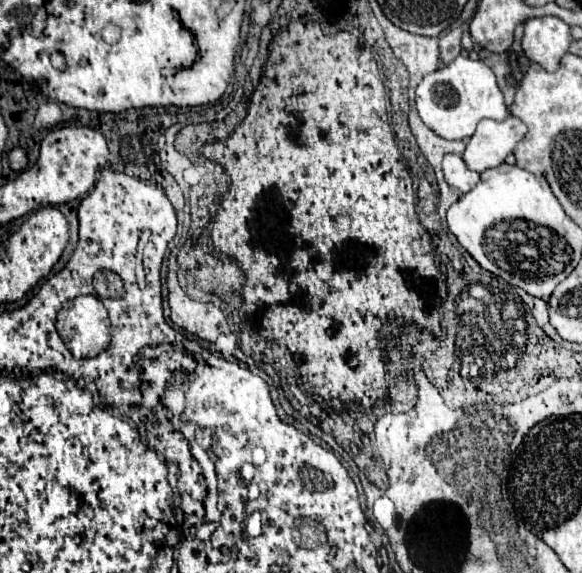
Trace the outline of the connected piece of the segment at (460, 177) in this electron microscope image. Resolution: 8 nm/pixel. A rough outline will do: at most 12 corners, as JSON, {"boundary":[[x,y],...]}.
{"boundary":[[445,155],[443,173],[449,187],[471,191],[479,173],[465,167],[461,155]]}

